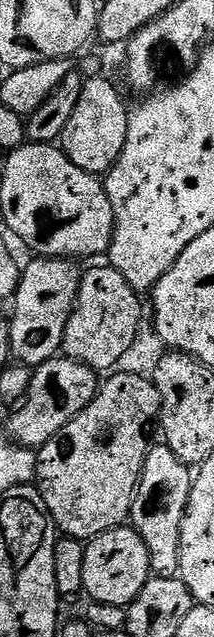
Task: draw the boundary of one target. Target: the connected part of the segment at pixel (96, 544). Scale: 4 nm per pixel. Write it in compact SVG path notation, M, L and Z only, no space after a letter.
M118 528L103 532L85 547L83 560L84 593L94 602L128 607L149 582L149 553L147 544L132 528Z

